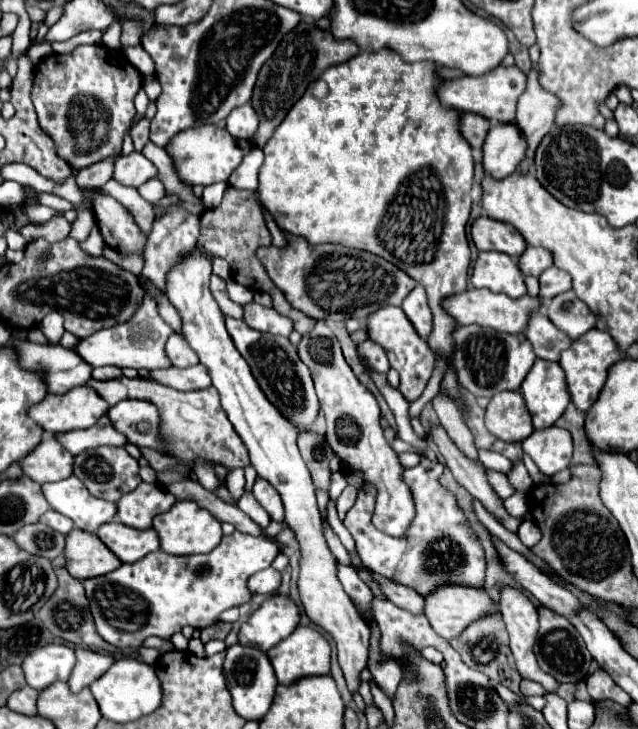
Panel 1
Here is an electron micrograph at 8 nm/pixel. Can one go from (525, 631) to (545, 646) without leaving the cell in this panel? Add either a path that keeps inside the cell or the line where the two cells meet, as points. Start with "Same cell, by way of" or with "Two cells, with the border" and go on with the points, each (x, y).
Two cells, with the border (538, 608), (539, 629), (537, 641), (534, 645), (534, 653), (536, 654), (540, 669), (548, 673), (548, 675), (552, 675), (559, 684)

